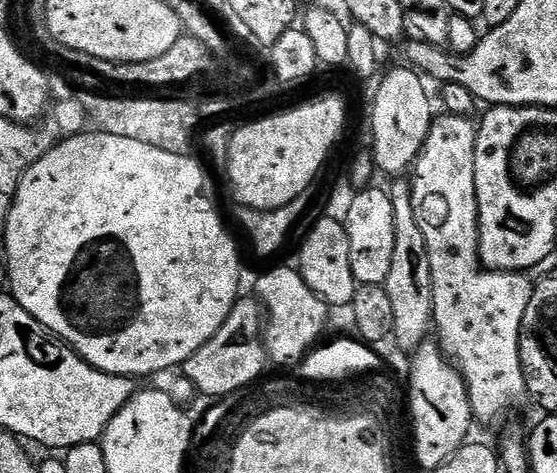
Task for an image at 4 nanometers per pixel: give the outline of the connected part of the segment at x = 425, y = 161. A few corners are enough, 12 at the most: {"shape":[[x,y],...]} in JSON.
{"shape":[[475,123],[431,129],[412,208],[475,419],[527,401],[535,283],[478,258]]}

